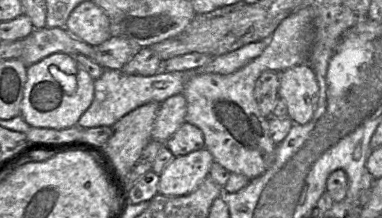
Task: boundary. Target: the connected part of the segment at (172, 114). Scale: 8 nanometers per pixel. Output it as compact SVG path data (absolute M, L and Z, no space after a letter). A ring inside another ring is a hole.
M182 93L162 102L152 129L152 139L165 143L185 122L186 111L187 102Z

